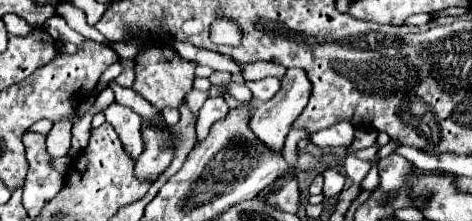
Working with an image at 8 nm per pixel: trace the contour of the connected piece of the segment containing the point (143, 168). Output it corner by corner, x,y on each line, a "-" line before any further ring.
110,81
108,85
116,101
122,105
134,109
142,119
142,137
144,137
144,153
138,157
136,163
136,175
138,177
152,177
152,181
170,165
172,153
174,153
174,141
170,139
168,123
160,115
160,111
148,103
144,97
140,97
136,91
118,85
116,81

